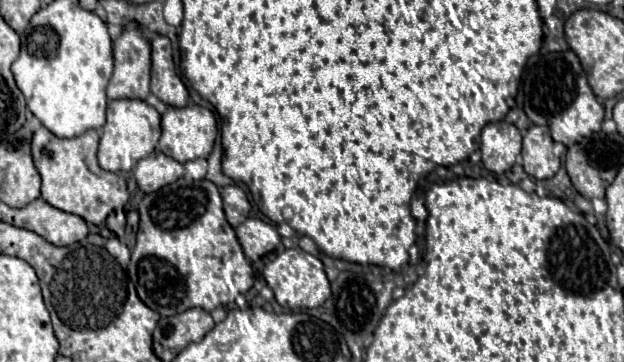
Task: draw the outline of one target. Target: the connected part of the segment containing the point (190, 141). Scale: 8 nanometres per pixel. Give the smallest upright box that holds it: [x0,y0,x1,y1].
[158,104,216,164]

